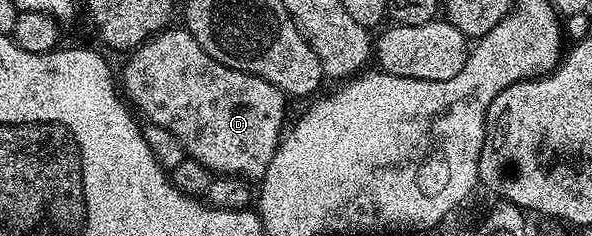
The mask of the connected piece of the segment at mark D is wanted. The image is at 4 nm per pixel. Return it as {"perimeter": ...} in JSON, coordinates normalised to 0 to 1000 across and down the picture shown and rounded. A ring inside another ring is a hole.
{"perimeter":[[[280,123],[272,131],[269,144],[258,153],[252,178],[240,182],[236,199],[230,203],[230,212],[213,246],[201,335],[208,356],[208,386],[215,407],[216,432],[223,441],[233,475],[238,466],[240,479],[247,487],[243,500],[250,508],[250,517],[260,521],[262,530],[275,530],[275,547],[282,547],[282,564],[289,564],[302,597],[302,614],[309,614],[314,661],[329,682],[336,682],[336,699],[348,708],[361,746],[402,742],[405,758],[439,767],[451,733],[451,699],[458,699],[458,665],[465,665],[468,623],[475,610],[478,559],[485,538],[485,517],[481,521],[481,432],[485,432],[481,390],[473,386],[465,360],[458,360],[458,343],[444,343],[444,326],[431,326],[424,309],[410,309],[404,292],[390,292],[383,275],[363,258],[363,242],[356,242],[346,220],[343,191],[336,191],[336,174],[329,174],[329,157],[321,131],[311,123],[301,123],[301,131],[292,127],[294,123]]]}

